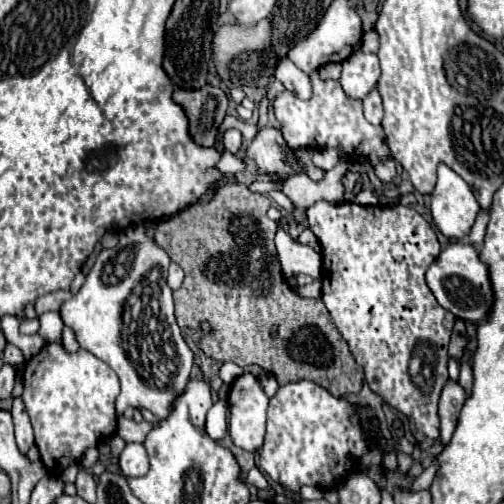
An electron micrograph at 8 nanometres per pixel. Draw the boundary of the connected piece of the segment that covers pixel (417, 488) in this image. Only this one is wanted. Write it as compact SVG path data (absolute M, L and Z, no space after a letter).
M433 460L431 466L429 466L427 470L423 470L423 474L413 482L413 492L423 492L423 490L427 490L427 488L431 486L431 482L433 482L435 472L437 472L437 462Z

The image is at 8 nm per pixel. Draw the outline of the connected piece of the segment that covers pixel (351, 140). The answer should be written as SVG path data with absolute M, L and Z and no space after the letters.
M317 72L311 74L313 82L313 98L311 100L297 100L291 92L281 92L273 100L273 110L277 120L281 122L281 132L289 148L331 148L341 146L347 154L365 156L375 164L375 174L381 182L391 182L395 176L395 162L389 154L387 144L383 142L383 128L371 126L363 118L361 102L349 100L335 80L321 80Z

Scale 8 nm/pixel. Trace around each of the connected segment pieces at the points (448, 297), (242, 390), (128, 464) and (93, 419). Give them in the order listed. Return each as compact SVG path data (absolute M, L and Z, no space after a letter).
M467 242L449 244L429 266L427 270L427 286L431 288L437 302L453 312L461 320L483 320L493 304L493 290L489 282L489 270L479 260L477 250Z
M241 374L229 388L229 436L235 446L257 452L265 436L269 398L257 376Z
M129 442L119 454L119 466L127 476L143 476L149 470L149 456L143 444Z
M47 342L41 352L27 362L23 374L23 402L35 430L41 462L49 474L59 476L65 468L79 462L89 448L99 446L101 440L111 440L117 432L117 396L117 374L87 350L69 354L61 344Z

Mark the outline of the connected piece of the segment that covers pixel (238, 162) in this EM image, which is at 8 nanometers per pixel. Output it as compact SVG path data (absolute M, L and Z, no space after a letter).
M223 152L223 158L219 160L217 168L223 172L223 174L235 174L235 172L243 172L247 168L247 162L245 158L239 158L231 152Z

